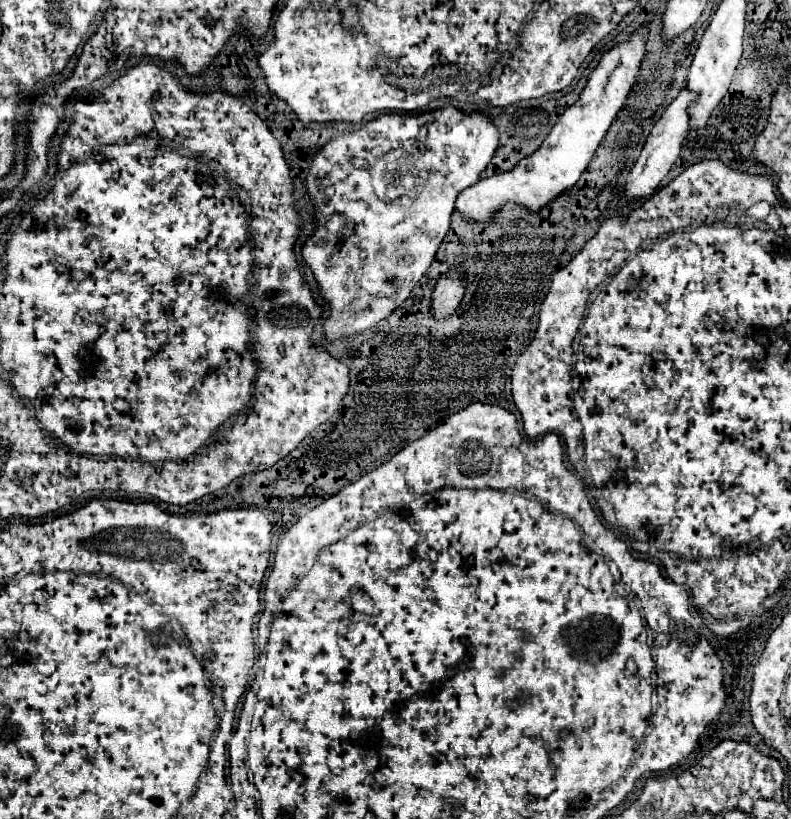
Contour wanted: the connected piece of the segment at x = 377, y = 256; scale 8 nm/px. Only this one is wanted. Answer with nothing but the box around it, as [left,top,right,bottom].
[303,106,499,340]

